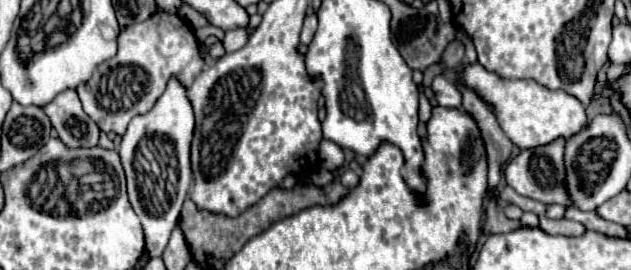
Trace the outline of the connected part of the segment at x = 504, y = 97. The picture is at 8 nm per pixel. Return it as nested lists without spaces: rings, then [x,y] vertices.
[[[479,63],[459,69],[459,75],[461,75],[463,85],[475,89],[479,97],[495,105],[495,113],[497,113],[501,129],[519,149],[533,149],[533,147],[549,145],[559,137],[567,141],[587,127],[585,107],[581,105],[579,99],[575,99],[573,95],[565,91],[547,89],[539,85],[537,81],[501,79],[499,75],[485,71]]]

